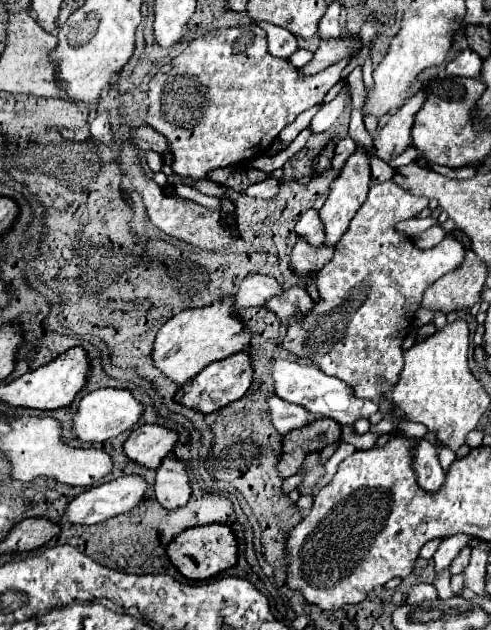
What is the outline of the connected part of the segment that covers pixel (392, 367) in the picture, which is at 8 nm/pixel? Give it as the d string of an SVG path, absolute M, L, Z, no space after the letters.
M392 181L372 185L368 199L358 209L350 221L348 231L338 241L334 257L318 271L318 301L302 321L296 321L294 317L290 319L286 337L282 339L282 349L294 353L298 359L310 359L326 375L342 379L354 389L356 397L378 401L394 387L404 365L402 341L410 335L412 317L422 303L424 291L442 275L458 269L464 261L466 249L451 233L447 233L438 245L427 250L418 249L412 241L406 241L408 237L396 233L394 225L398 221L412 219L426 207L426 197L410 195Z

